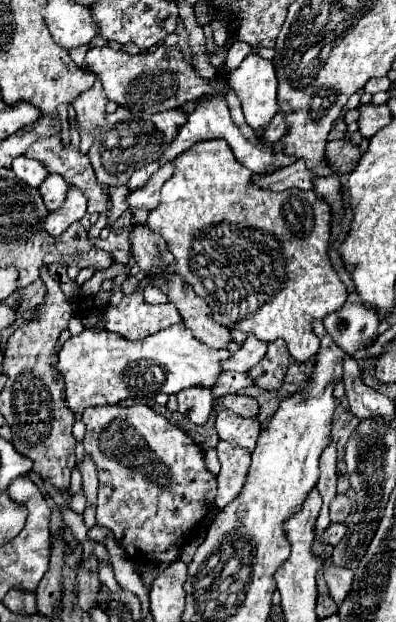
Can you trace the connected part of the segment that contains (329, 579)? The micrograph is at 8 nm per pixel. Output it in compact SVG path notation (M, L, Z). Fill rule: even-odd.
M324 566L324 576L326 576L326 584L332 592L332 600L340 606L352 588L354 572L342 570L338 566Z

